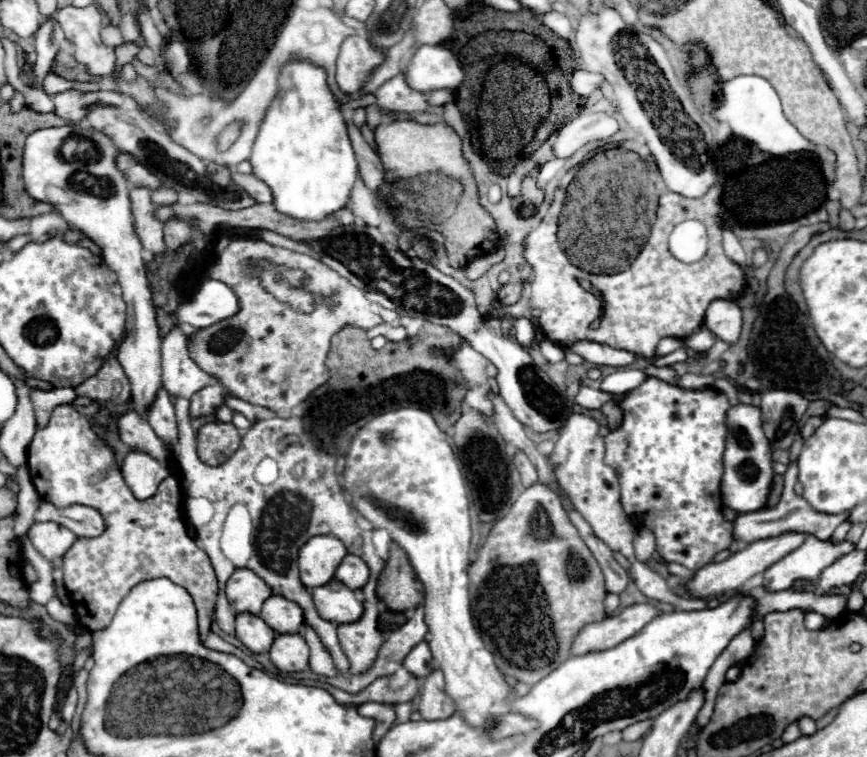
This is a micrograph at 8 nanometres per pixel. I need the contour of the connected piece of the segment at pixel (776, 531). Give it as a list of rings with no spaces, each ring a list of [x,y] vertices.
[[[791,463],[787,467],[787,473],[785,473],[785,489],[783,489],[781,501],[773,509],[759,509],[759,511],[753,511],[753,513],[743,513],[743,515],[739,515],[733,521],[733,539],[735,541],[753,543],[753,541],[759,541],[759,539],[777,537],[781,533],[791,533],[791,531],[799,531],[799,533],[805,533],[805,535],[815,535],[817,539],[825,541],[845,521],[847,513],[841,513],[841,515],[815,513],[811,509],[811,505],[807,505],[807,501],[803,501],[803,497],[795,495],[795,491],[793,491],[793,485],[797,483],[797,469],[795,469],[795,465],[797,463]]]

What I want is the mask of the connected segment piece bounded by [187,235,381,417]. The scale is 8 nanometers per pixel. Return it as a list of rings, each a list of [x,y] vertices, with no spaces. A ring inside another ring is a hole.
[[[245,235],[231,239],[219,257],[207,265],[205,275],[233,289],[239,299],[239,311],[215,325],[193,331],[187,345],[191,359],[205,373],[215,377],[227,393],[231,391],[233,397],[267,407],[279,417],[291,417],[291,409],[305,401],[305,393],[315,391],[329,379],[329,369],[325,367],[329,341],[341,327],[355,325],[371,329],[381,323],[381,317],[373,311],[365,293],[337,271],[309,255],[269,245],[257,237]],[[263,259],[273,265],[305,271],[307,291],[323,297],[325,301],[315,301],[315,311],[311,313],[293,311],[289,305],[277,301],[261,285],[263,267],[259,261]],[[327,301],[331,301],[333,307]]]

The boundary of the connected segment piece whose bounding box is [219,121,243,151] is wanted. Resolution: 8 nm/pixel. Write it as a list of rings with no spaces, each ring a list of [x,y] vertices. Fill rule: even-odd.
[[[233,121],[229,127],[225,127],[225,131],[219,135],[219,149],[221,151],[225,151],[225,149],[229,149],[231,147],[231,143],[239,137],[239,133],[241,133],[241,121]]]

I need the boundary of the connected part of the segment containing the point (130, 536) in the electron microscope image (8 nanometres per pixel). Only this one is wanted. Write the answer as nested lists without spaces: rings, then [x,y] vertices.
[[[59,405],[47,427],[37,429],[29,449],[27,467],[39,495],[53,505],[89,505],[97,509],[105,521],[105,531],[99,537],[78,538],[63,555],[63,581],[69,591],[77,621],[87,631],[105,629],[117,605],[141,581],[167,577],[175,585],[187,589],[197,607],[199,637],[207,637],[213,607],[217,601],[217,579],[209,555],[195,545],[181,515],[181,487],[177,475],[169,475],[149,499],[137,499],[127,487],[121,467],[115,461],[115,451],[103,441],[75,407]]]

